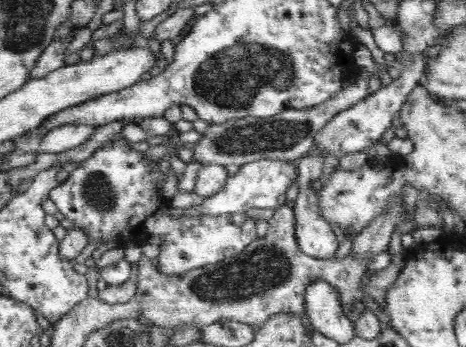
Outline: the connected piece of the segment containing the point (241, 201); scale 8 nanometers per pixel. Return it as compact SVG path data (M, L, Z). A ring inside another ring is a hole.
M260 160L246 165L241 165L239 170L227 179L224 187L220 191L217 191L212 197L207 197L206 201L200 205L199 218L210 218L218 220L221 217L228 215L245 214L248 209L252 207L260 209L279 208L279 206L286 205L286 191L291 184L296 181L297 171L293 161L280 161L280 160Z

